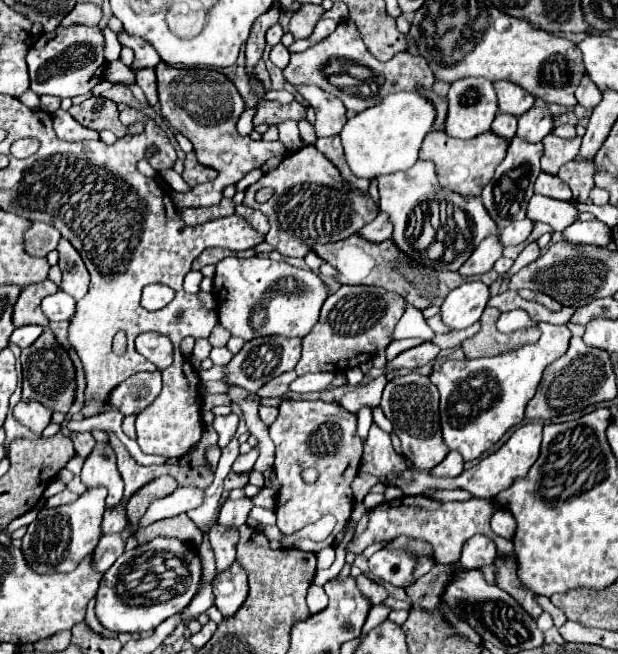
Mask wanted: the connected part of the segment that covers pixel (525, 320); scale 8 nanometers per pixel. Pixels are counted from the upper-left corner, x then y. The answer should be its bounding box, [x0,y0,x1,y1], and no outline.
[497,309,533,333]

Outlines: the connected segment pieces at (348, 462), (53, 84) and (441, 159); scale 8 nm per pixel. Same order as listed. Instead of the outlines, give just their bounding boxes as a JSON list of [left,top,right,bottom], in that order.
[[269,401,363,553],[27,25,105,97],[419,129,509,197]]

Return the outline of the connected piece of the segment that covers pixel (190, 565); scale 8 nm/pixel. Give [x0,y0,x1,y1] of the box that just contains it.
[95,537,201,633]

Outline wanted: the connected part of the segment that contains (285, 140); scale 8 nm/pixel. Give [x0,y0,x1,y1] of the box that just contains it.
[277,121,303,151]

